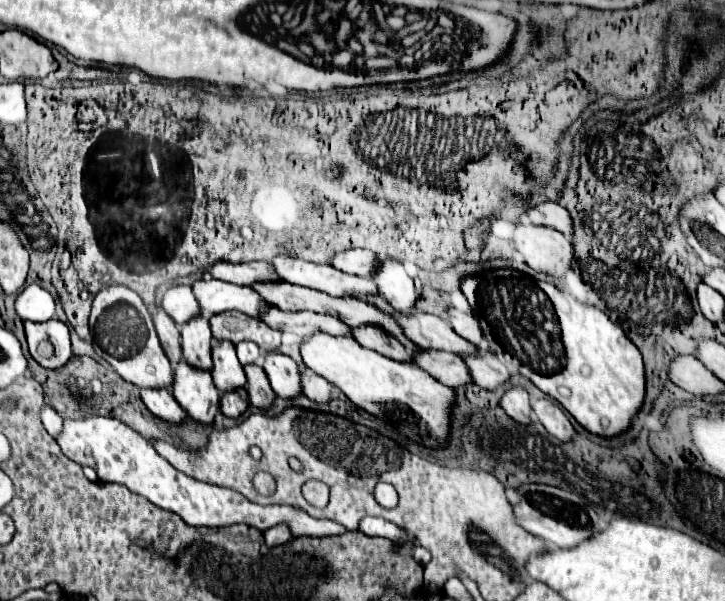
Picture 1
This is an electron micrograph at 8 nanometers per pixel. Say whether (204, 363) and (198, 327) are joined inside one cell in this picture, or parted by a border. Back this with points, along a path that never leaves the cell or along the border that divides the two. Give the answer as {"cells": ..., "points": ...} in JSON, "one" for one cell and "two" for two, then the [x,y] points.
{"cells":"one","points":[[205,347]]}

